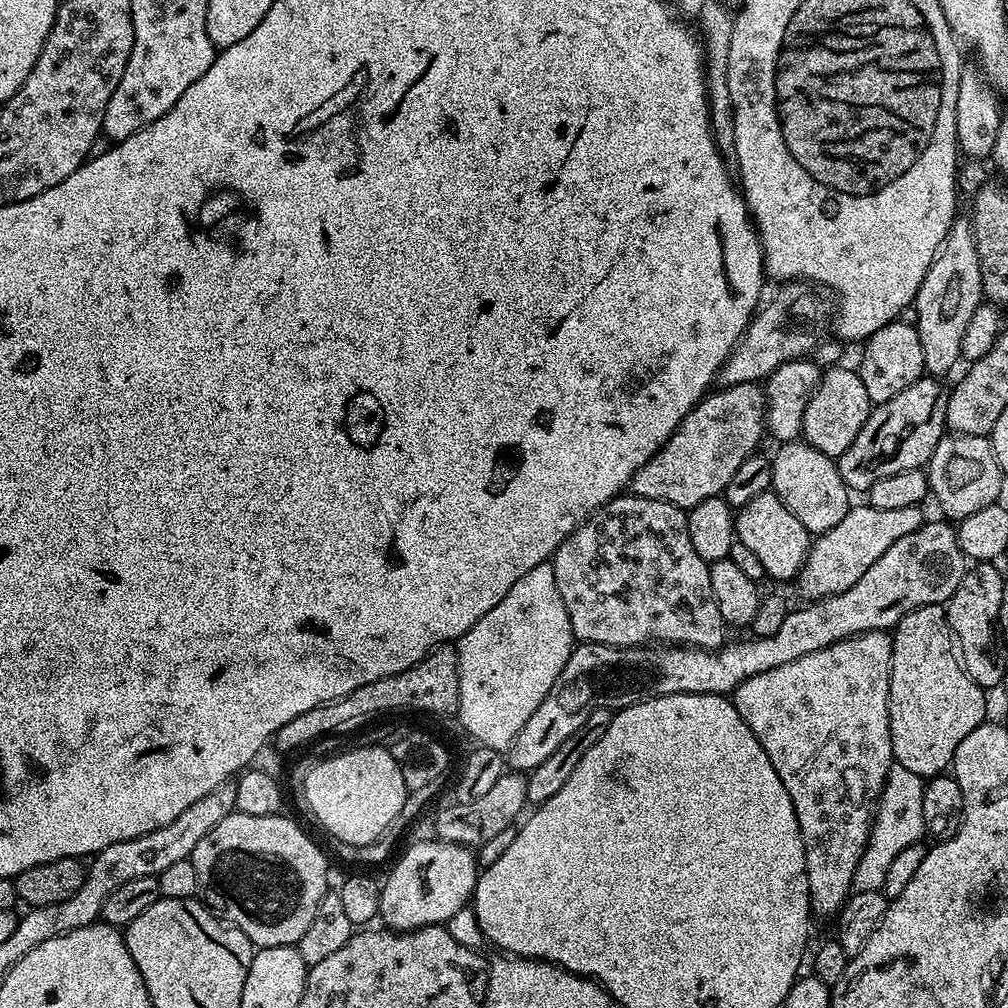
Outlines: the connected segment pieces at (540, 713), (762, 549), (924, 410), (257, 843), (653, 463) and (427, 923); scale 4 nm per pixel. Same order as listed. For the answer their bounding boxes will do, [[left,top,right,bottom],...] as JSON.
[[506,519,968,774],[735,490,810,581],[837,376,948,494],[190,811,330,949],[631,383,766,510],[379,838,478,932]]

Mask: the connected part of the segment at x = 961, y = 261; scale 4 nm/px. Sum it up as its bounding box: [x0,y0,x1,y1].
[914,216,983,378]

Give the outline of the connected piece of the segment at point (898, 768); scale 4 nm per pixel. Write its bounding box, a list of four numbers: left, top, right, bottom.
[852,763,926,892]

